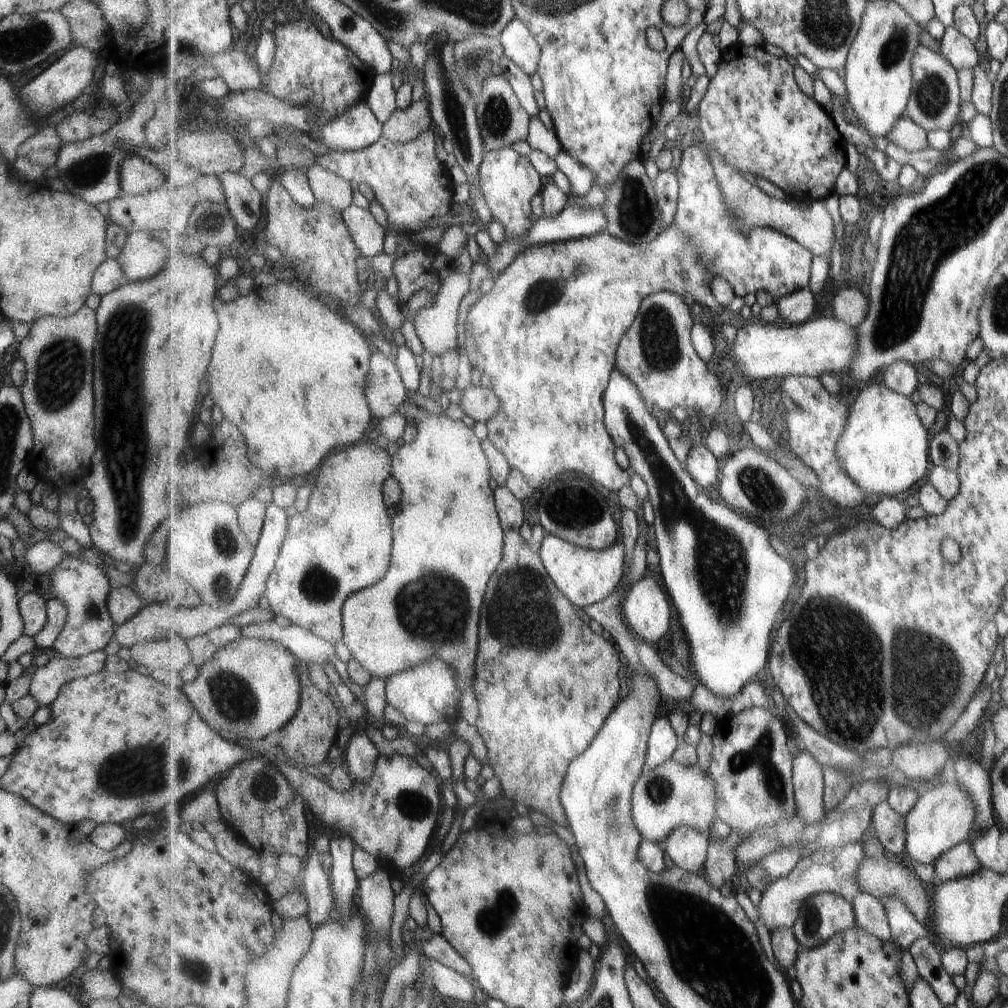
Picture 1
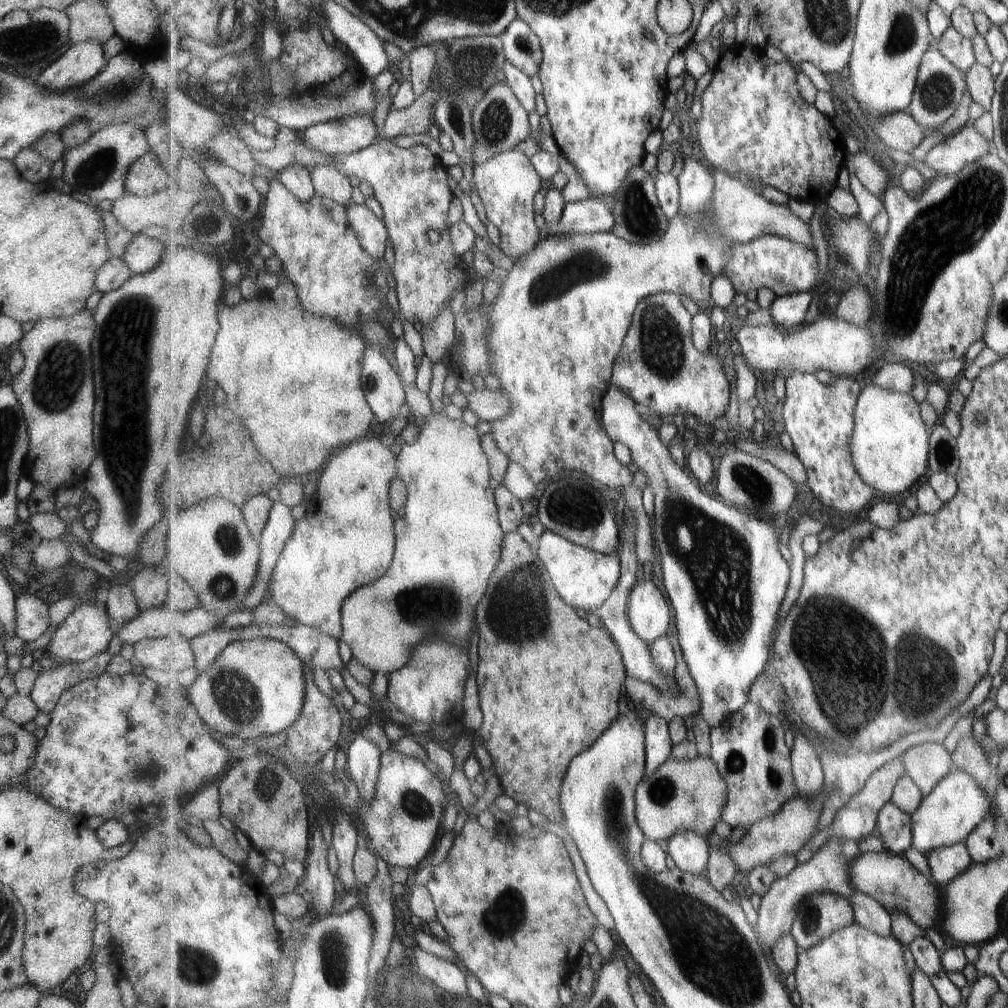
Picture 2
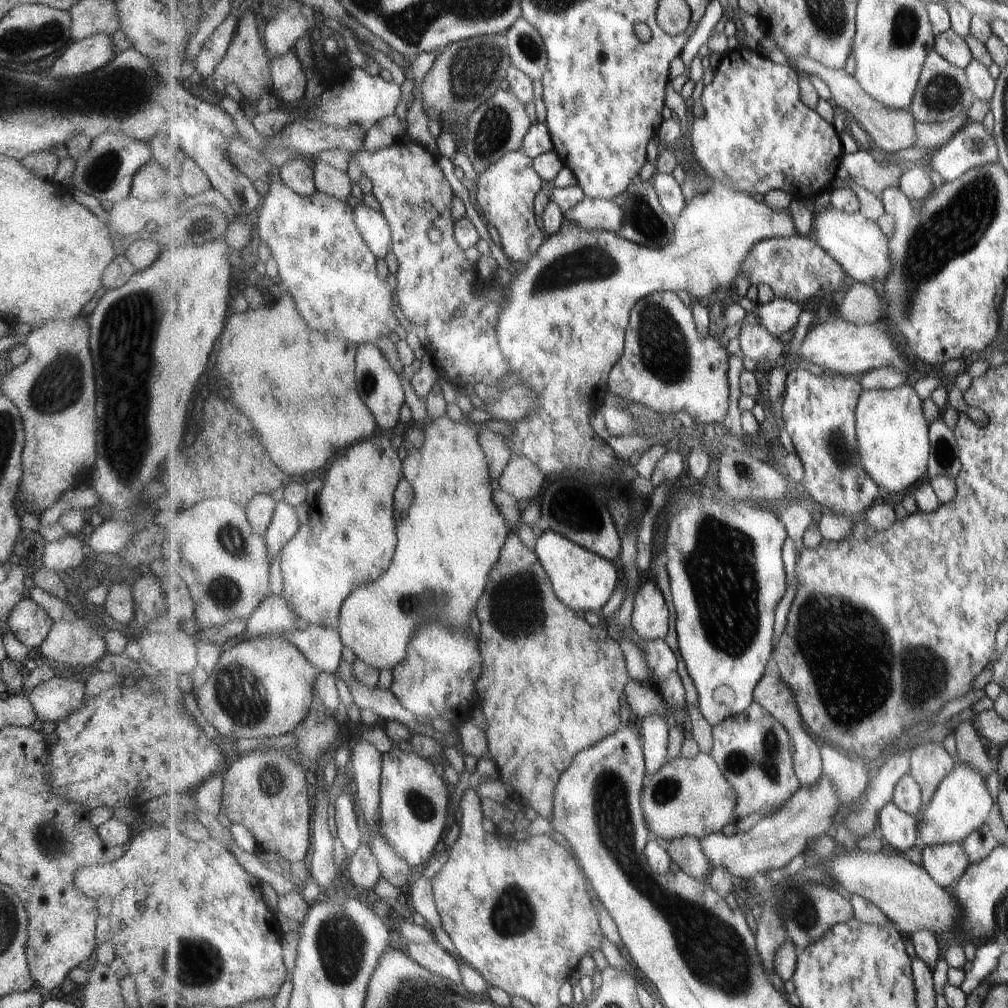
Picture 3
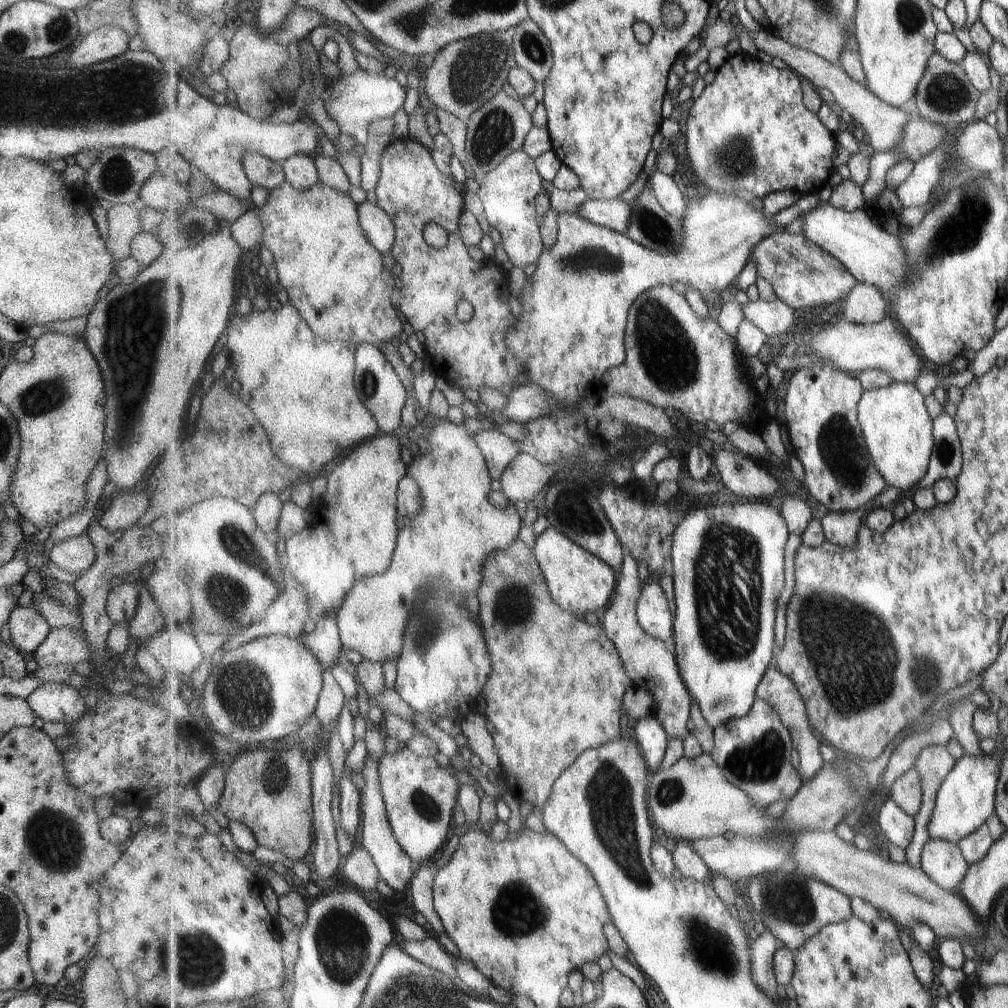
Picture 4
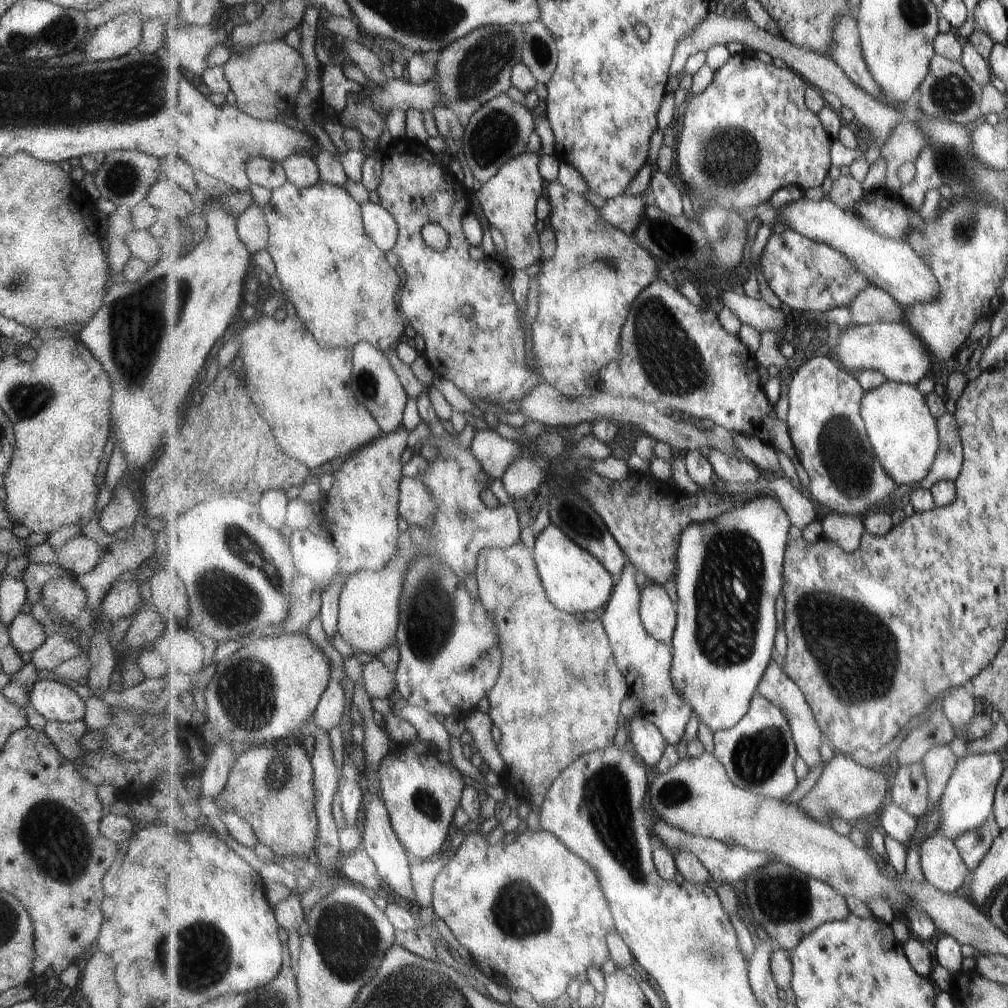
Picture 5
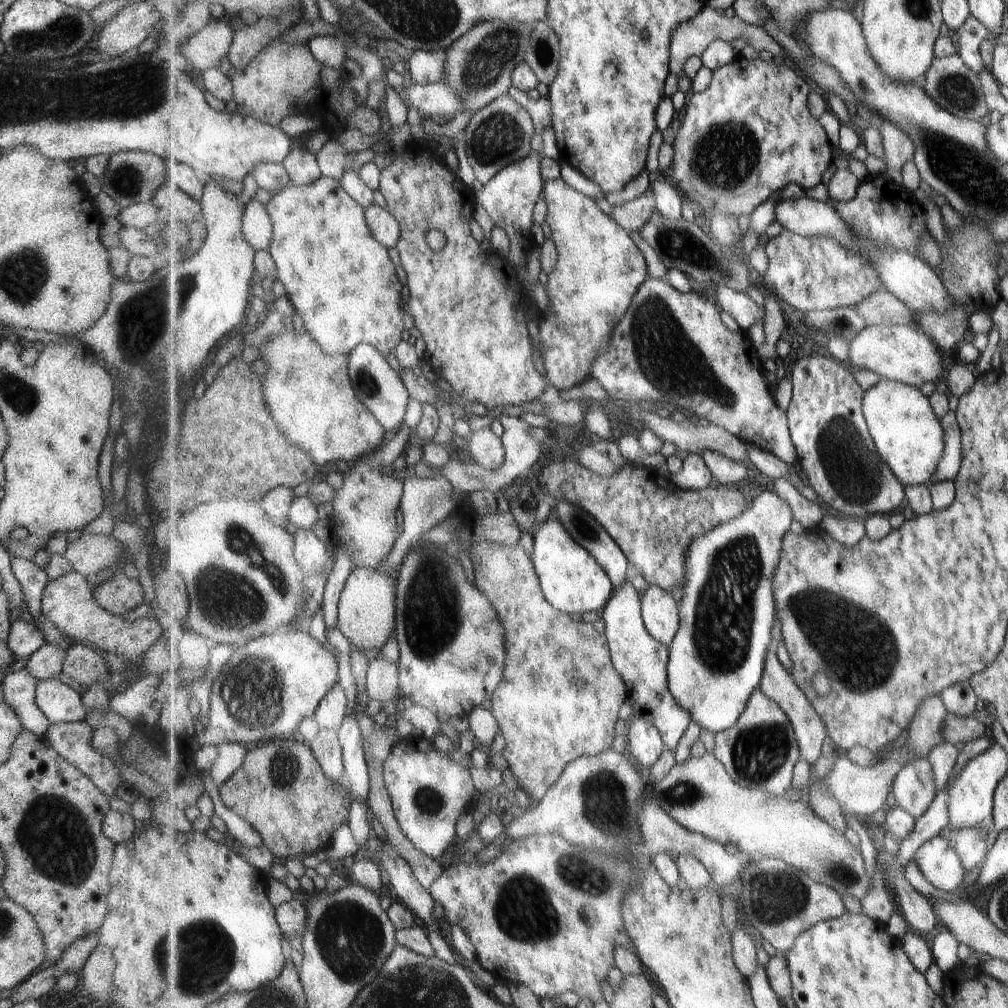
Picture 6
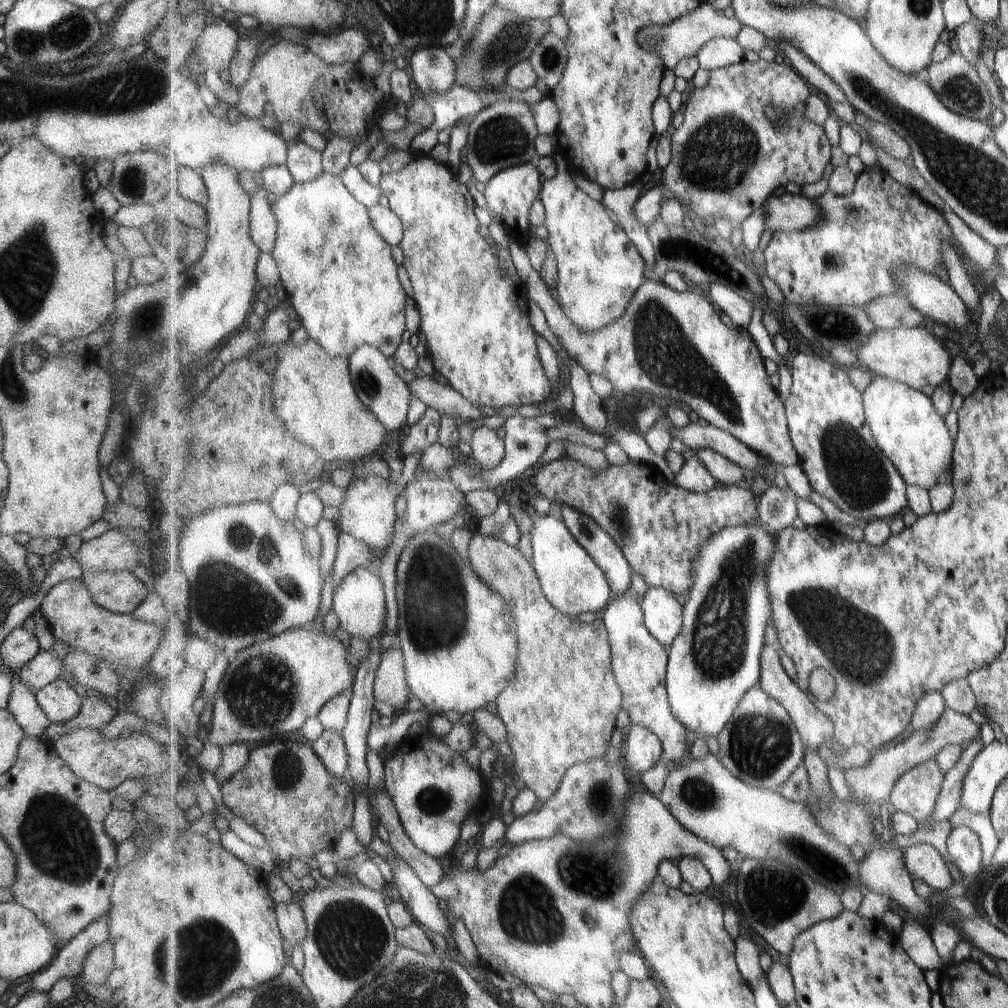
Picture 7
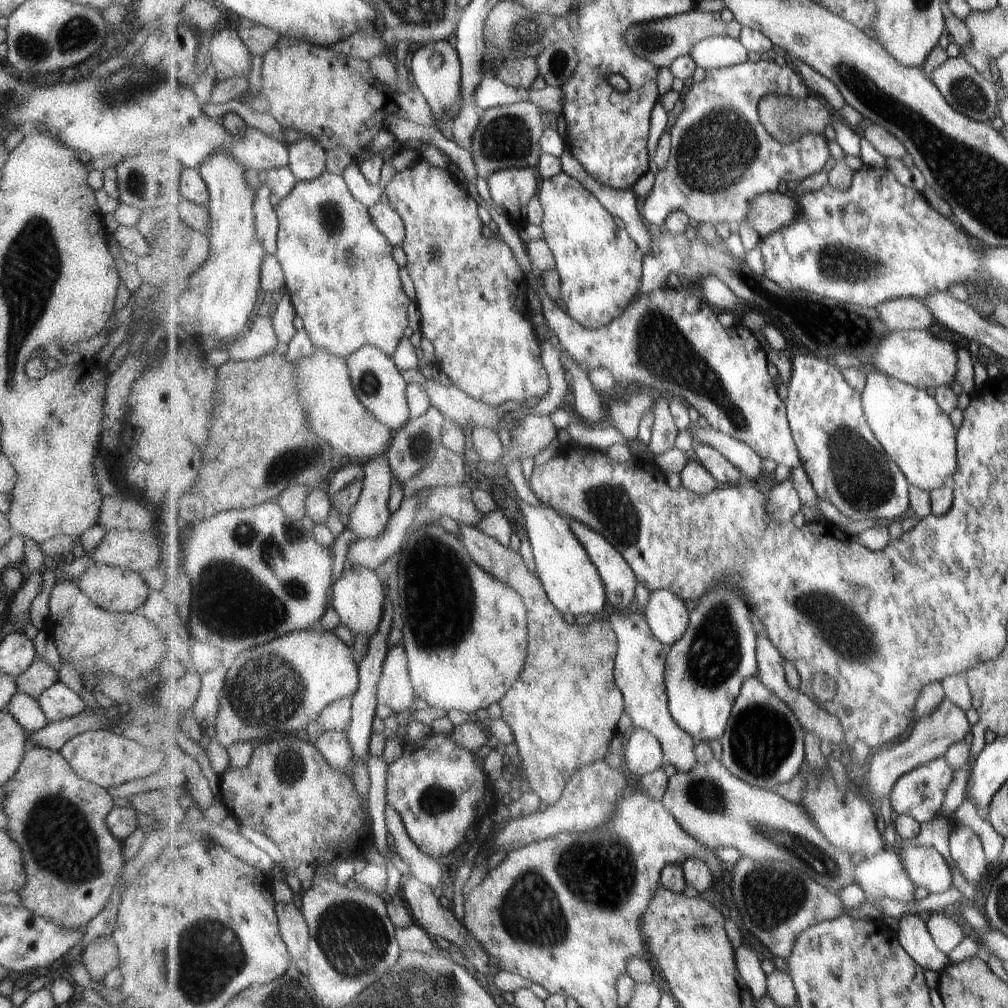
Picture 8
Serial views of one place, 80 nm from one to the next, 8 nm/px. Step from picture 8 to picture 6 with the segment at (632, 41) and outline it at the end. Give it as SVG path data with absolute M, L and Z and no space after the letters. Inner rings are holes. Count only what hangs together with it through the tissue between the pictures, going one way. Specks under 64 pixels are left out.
M709 6L705 7L703 11L696 14L693 20L682 22L679 27L675 28L672 32L671 46L669 47L670 52L670 72L675 74L678 78L683 75L683 66L689 58L693 56L700 57L709 48L709 45L717 39L723 39L734 43L737 39L743 37L746 41L749 41L749 45L752 46L756 51L767 50L771 52L773 56L781 56L787 62L789 61L788 56L783 46L781 46L770 34L763 28L755 25L749 25L742 18L737 16L725 17L723 14L719 14L717 9Z

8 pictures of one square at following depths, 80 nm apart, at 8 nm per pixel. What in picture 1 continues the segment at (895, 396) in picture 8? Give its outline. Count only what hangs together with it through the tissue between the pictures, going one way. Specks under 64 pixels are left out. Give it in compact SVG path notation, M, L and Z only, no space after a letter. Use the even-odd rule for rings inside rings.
M883 383L861 389L851 406L850 419L838 443L838 455L846 471L865 492L892 497L907 492L929 468L929 432L911 398Z

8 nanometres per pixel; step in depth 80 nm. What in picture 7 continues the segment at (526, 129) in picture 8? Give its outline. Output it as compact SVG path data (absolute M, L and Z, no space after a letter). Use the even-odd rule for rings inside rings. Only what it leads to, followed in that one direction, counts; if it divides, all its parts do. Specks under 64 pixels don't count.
M499 101L491 106L485 107L479 114L472 118L468 132L468 143L463 150L466 154L466 160L472 169L474 177L483 184L487 184L497 173L502 170L536 162L541 152L537 150L536 140L540 132L536 123L531 107L524 102L519 101Z

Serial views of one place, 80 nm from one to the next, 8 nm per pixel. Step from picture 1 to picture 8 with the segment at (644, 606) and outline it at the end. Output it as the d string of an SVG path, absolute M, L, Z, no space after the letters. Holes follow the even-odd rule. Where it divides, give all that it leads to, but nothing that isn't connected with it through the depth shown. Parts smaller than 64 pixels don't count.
M661 589L650 593L650 599L642 611L652 628L654 636L665 645L666 649L681 640L688 631L690 611L687 610L684 600L672 590Z

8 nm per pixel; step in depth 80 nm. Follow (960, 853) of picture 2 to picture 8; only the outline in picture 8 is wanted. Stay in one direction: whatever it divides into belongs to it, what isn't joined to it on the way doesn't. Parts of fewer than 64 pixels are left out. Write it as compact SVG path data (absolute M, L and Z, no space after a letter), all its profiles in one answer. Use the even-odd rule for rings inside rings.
M909 839L900 840L897 850L905 872L916 887L926 888L930 893L947 892L953 886L953 874L949 862L935 848L917 846Z

